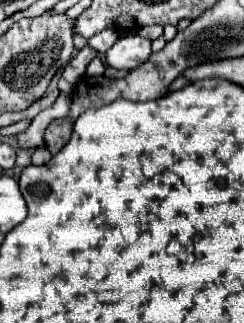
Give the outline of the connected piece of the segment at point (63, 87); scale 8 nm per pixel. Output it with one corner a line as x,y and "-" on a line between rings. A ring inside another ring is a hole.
89,46
81,48
79,54
65,66
65,70
63,70
61,78
59,78
59,90
61,90
61,92
71,92
73,86
75,86
75,82
85,74
87,64
89,64
95,56
97,56
97,52
95,52
93,48
89,48

